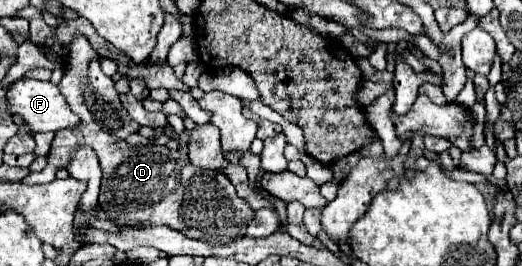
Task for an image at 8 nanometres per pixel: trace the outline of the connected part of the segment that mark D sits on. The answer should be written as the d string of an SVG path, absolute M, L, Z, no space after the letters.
M78 35L72 39L68 63L66 63L64 77L58 89L64 95L70 109L80 117L80 125L76 125L74 129L62 129L56 133L50 147L46 169L40 173L30 173L24 179L24 183L36 185L36 183L54 181L56 171L68 165L70 149L76 149L78 145L88 145L96 151L100 159L100 167L104 171L100 207L120 225L168 225L172 229L178 229L190 239L210 241L218 245L244 237L246 225L252 219L252 209L244 199L236 195L234 185L224 173L192 165L184 149L170 151L158 145L132 147L126 141L98 129L94 117L90 115L90 111L86 109L82 101L86 69L88 69L90 59L94 57L96 57L96 51L90 47L86 37Z

